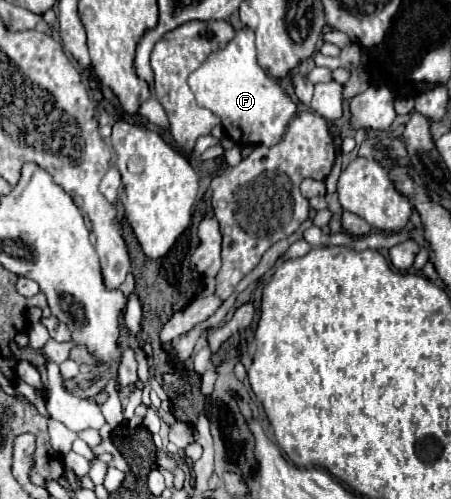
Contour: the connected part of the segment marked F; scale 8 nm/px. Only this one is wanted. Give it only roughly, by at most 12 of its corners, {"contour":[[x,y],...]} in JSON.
{"contour":[[239,29],[189,75],[243,145],[277,145],[296,104]]}

